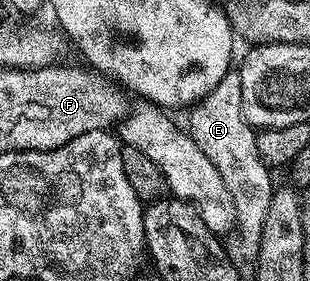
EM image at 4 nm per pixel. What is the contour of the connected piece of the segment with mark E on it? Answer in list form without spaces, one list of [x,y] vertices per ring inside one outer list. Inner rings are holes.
[[[240,72],[226,73],[207,94],[189,106],[188,113],[190,138],[196,147],[200,147],[200,151],[204,151],[204,155],[208,155],[208,159],[212,159],[216,171],[220,171],[220,179],[224,179],[224,187],[228,187],[228,195],[232,195],[232,203],[236,207],[234,224],[238,241],[244,252],[257,254],[264,215],[268,213],[268,203],[276,185],[270,182],[271,170],[260,159],[260,151],[256,147],[256,130],[244,119]]]

